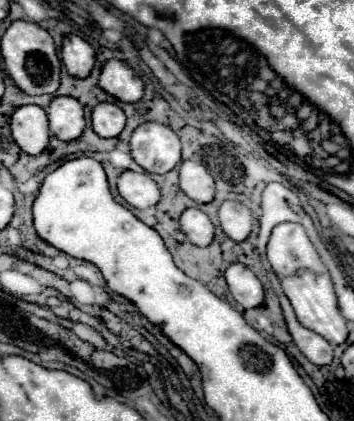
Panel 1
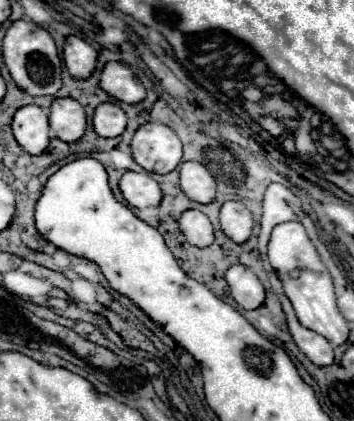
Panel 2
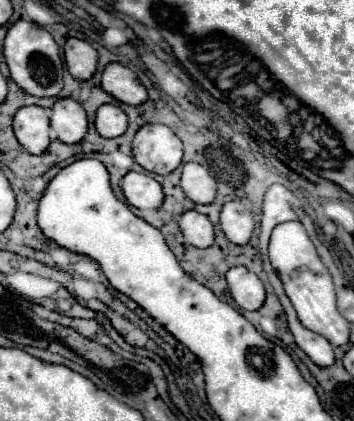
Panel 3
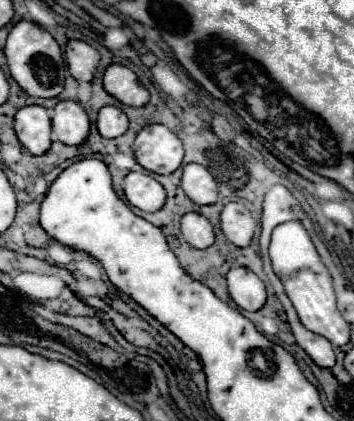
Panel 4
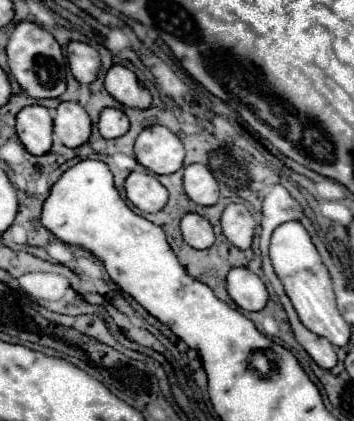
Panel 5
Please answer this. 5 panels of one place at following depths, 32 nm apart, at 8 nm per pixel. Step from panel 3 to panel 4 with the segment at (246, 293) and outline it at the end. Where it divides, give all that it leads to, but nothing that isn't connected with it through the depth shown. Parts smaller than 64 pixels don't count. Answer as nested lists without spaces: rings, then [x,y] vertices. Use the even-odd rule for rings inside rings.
[[[232,268],[226,274],[228,292],[242,310],[260,310],[266,302],[264,282],[248,268]]]

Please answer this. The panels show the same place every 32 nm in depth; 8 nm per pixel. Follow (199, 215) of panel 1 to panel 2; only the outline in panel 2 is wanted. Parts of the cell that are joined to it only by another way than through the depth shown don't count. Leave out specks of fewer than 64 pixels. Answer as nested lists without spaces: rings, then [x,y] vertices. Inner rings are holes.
[[[188,210],[180,216],[180,230],[186,240],[198,248],[210,246],[214,242],[214,226],[206,214],[200,210]]]

